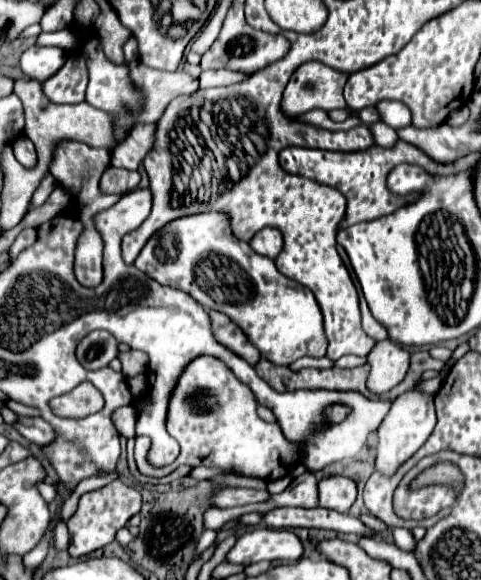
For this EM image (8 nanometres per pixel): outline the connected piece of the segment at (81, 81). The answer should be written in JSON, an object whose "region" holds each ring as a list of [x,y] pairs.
{"region":[[[81,53],[69,55],[67,63],[43,83],[45,95],[53,103],[81,103],[87,89],[87,65]]]}

